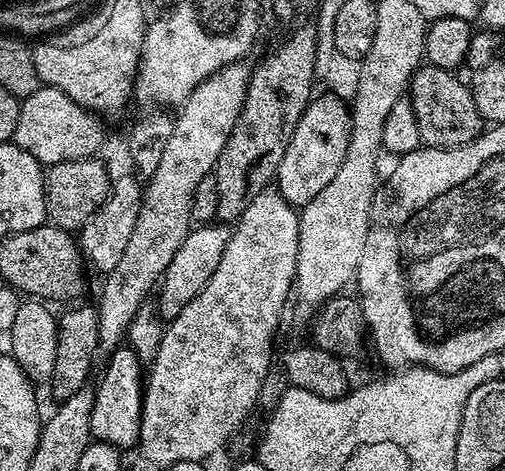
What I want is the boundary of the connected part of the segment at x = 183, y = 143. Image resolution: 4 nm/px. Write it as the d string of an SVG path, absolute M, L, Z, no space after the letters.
M238 60L210 75L184 100L183 105L179 106L177 113L180 114L175 114L174 131L170 131L170 139L164 148L162 160L158 163L158 171L143 188L144 198L138 211L138 223L134 223L134 231L130 234L130 243L126 243L126 252L118 262L118 267L114 267L114 271L110 271L103 278L104 286L100 289L97 310L101 354L110 354L125 344L130 323L137 313L145 308L147 301L144 300L151 295L155 285L157 288L161 284L166 267L170 267L170 259L174 259L174 251L178 251L194 228L194 191L198 183L202 183L202 179L206 179L215 170L218 155L222 155L222 147L226 147L226 139L230 139L230 131L234 131L234 123L238 123L238 115L244 106L250 78L249 66L244 64L243 60Z

